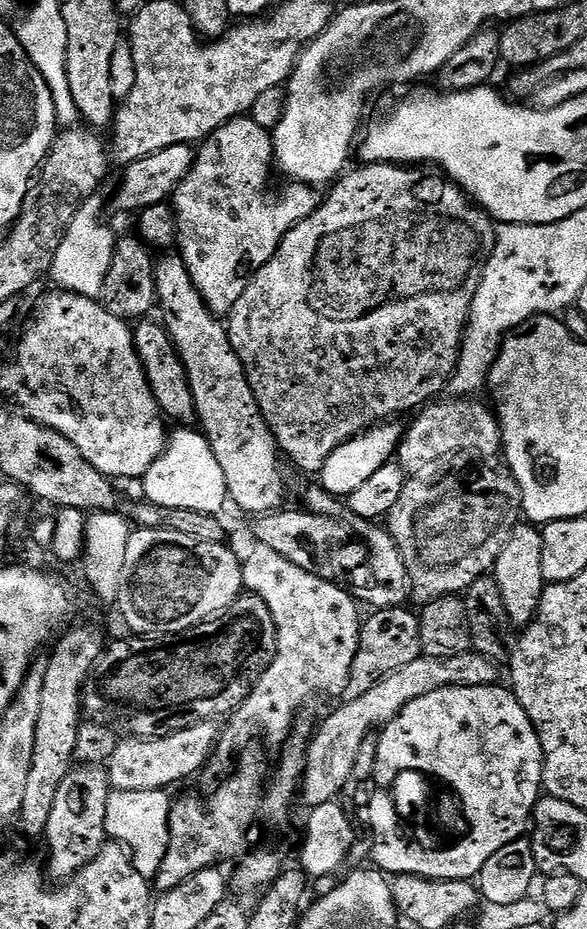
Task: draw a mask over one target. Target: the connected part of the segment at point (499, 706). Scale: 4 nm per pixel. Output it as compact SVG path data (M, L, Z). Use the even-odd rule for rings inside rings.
M491 684L439 688L407 704L384 725L378 736L373 772L375 787L384 788L384 792L373 791L366 809L376 835L370 860L379 871L398 876L421 876L427 880L472 880L479 877L482 866L486 866L502 846L510 846L510 842L521 839L529 831L532 811L542 795L544 751L518 698L507 687L500 687ZM404 774L414 774L428 782L438 796L438 806L454 808L452 822L444 822L437 810L434 824L422 826L409 812L400 812L394 789Z

